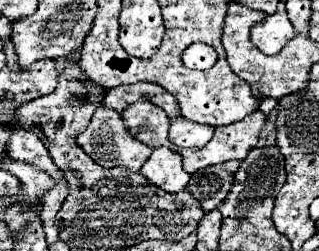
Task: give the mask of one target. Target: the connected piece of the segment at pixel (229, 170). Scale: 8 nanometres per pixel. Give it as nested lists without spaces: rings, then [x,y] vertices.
[[[233,160],[233,162],[223,162],[223,164],[209,166],[205,170],[191,174],[187,190],[201,202],[203,212],[215,210],[217,204],[221,200],[225,200],[239,166],[241,166],[241,162]]]

